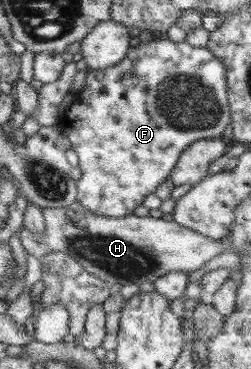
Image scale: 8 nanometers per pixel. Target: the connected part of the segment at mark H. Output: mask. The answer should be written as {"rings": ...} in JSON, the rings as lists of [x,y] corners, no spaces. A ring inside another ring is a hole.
{"rings":[[[79,201],[69,207],[47,208],[44,215],[47,228],[38,234],[38,242],[41,243],[41,247],[47,253],[61,252],[71,255],[89,273],[97,275],[110,284],[119,283],[122,286],[135,283],[139,286],[145,281],[154,282],[158,277],[165,276],[167,272],[195,271],[209,259],[228,249],[226,241],[211,241],[173,221],[155,219],[151,216],[137,217],[135,214],[123,217],[100,216],[83,207]]]}

